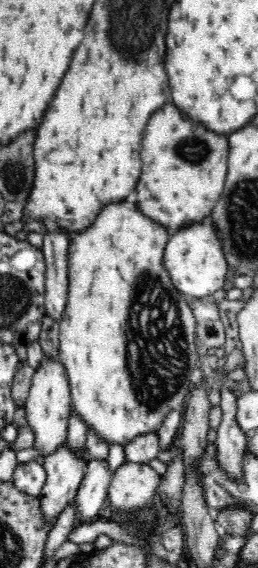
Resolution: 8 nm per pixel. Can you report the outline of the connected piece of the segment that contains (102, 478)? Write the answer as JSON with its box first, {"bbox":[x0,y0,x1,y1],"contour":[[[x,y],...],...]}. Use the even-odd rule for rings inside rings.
{"bbox":[75,459,112,527],"contour":[[[92,459],[87,463],[84,479],[75,497],[77,503],[75,527],[100,520],[99,510],[109,492],[112,474],[108,461]]]}

